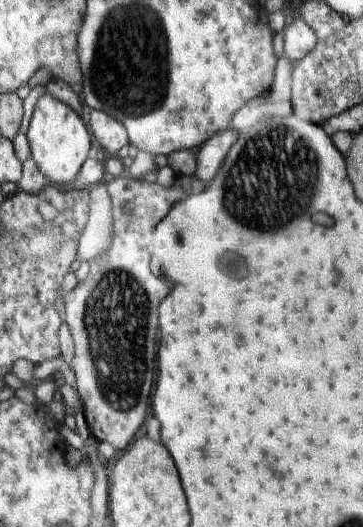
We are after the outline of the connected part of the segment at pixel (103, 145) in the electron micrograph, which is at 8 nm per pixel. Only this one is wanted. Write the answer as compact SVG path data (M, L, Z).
M91 110L89 125L91 125L91 133L94 133L99 149L115 153L123 145L127 145L126 126L110 114L101 110Z

